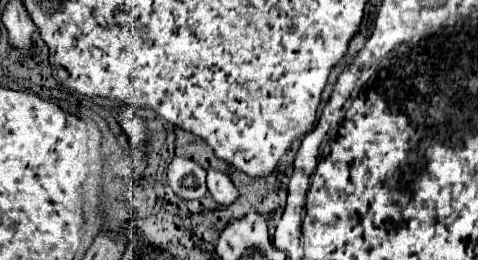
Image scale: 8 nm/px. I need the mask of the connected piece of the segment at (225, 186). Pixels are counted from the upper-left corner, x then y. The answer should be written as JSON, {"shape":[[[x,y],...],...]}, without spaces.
{"shape":[[[207,169],[207,187],[209,187],[209,193],[213,195],[213,199],[225,207],[231,205],[239,195],[237,187],[231,183],[231,179],[225,173],[215,171],[215,169]]]}

